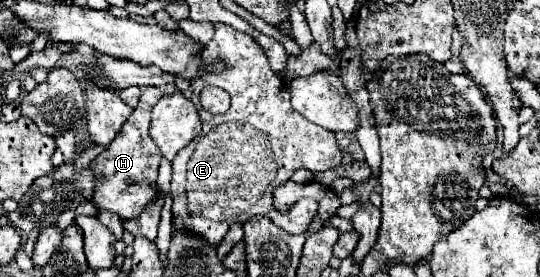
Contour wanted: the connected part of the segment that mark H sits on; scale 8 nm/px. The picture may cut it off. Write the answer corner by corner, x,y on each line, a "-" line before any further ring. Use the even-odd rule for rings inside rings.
145,88
133,114
119,130
119,136
107,146
103,154
99,154
91,162
91,168
99,172
99,188
95,190
93,202
97,210
111,210
121,220
129,220
137,218
143,212
143,208
157,196
157,170
161,156
159,148
155,148
155,142
149,136
149,120
151,110
161,96
163,94
159,92
159,88

